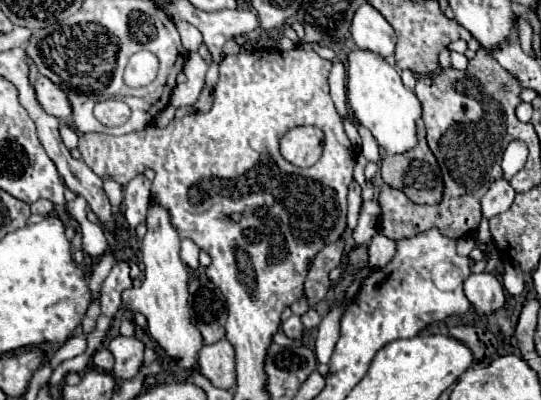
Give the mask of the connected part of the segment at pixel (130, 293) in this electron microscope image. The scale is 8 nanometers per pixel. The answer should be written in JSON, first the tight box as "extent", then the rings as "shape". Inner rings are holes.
{"extent":[120,206,204,370],"shape":[[[160,206],[148,208],[146,224],[148,232],[142,240],[142,262],[146,266],[146,278],[142,286],[122,292],[120,308],[128,312],[142,312],[148,320],[148,332],[158,342],[160,350],[168,358],[172,358],[182,370],[192,370],[192,366],[198,362],[198,350],[204,346],[204,342],[200,330],[190,320],[188,270],[178,256],[180,238],[170,224],[168,212]]]}

